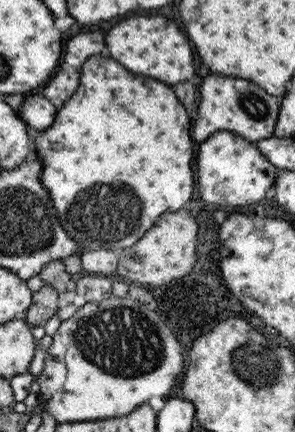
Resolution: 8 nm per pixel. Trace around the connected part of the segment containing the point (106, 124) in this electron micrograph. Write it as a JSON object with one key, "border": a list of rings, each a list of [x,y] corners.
{"border":[[[93,55],[89,57],[83,67],[81,67],[81,77],[79,77],[79,87],[77,91],[71,95],[71,99],[57,111],[55,121],[47,130],[37,131],[27,128],[28,137],[30,138],[31,149],[34,149],[35,156],[41,158],[41,175],[39,180],[42,185],[47,187],[51,202],[55,206],[57,219],[61,228],[67,232],[67,235],[77,243],[78,252],[95,251],[95,250],[117,250],[120,251],[125,247],[133,245],[145,233],[149,231],[149,227],[155,225],[157,217],[165,211],[173,213],[179,211],[189,199],[191,199],[191,191],[193,191],[193,169],[191,169],[191,159],[193,159],[193,143],[191,143],[191,135],[189,135],[189,115],[185,111],[185,107],[179,103],[179,99],[175,97],[175,93],[149,77],[143,75],[135,75],[127,69],[123,69],[117,61],[101,57],[101,55]]]}

